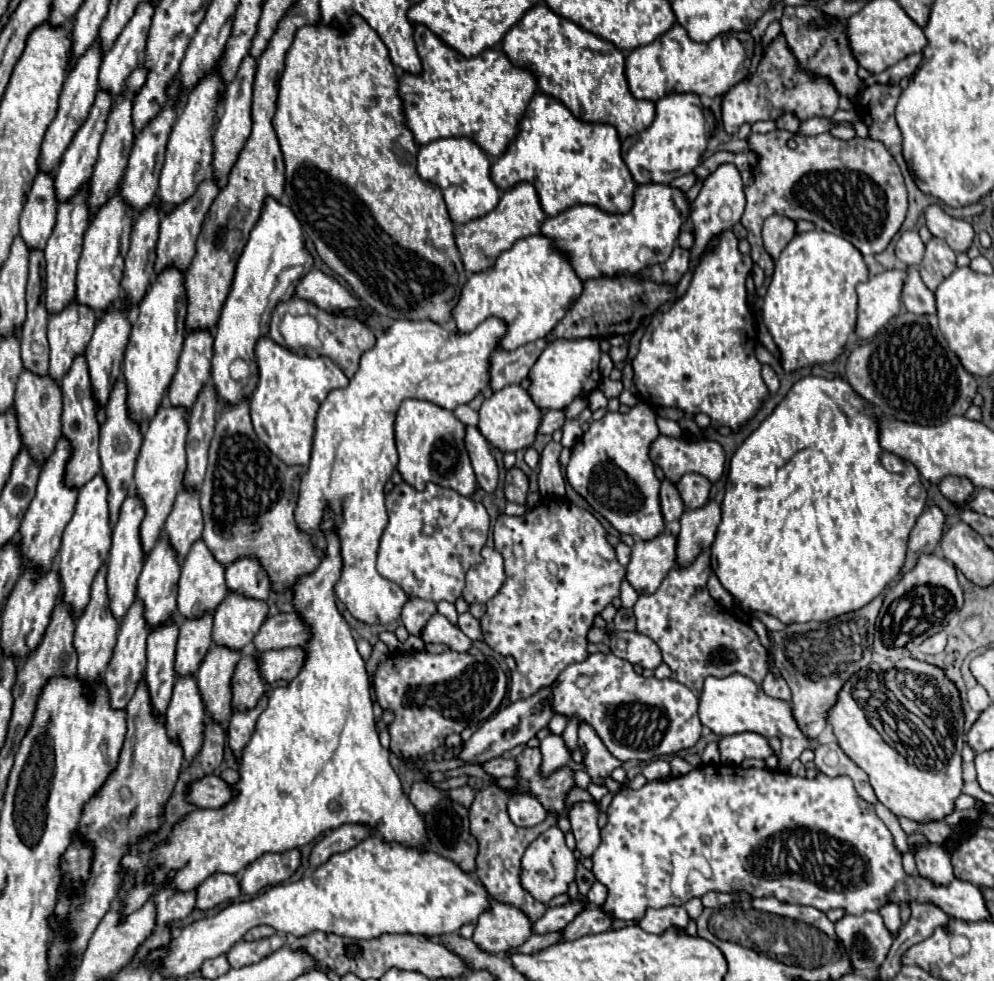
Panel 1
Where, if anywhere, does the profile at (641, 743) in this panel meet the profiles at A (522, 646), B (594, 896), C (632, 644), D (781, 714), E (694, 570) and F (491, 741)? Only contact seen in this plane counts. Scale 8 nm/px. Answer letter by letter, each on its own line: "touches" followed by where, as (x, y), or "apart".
A: touches (566, 667)
B: apart
C: touches (622, 658)
D: touches (697, 712)
E: touches (684, 686)
F: touches (549, 700)

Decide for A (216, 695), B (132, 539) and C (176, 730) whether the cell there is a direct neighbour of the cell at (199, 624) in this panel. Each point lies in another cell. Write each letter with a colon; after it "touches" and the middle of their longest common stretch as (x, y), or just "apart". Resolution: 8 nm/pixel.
A: touches (202, 659)
B: apart
C: touches (184, 675)

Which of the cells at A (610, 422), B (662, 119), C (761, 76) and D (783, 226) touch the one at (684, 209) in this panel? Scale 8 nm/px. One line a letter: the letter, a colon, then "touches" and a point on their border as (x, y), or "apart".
A: apart
B: touches (654, 182)
C: apart
D: apart

